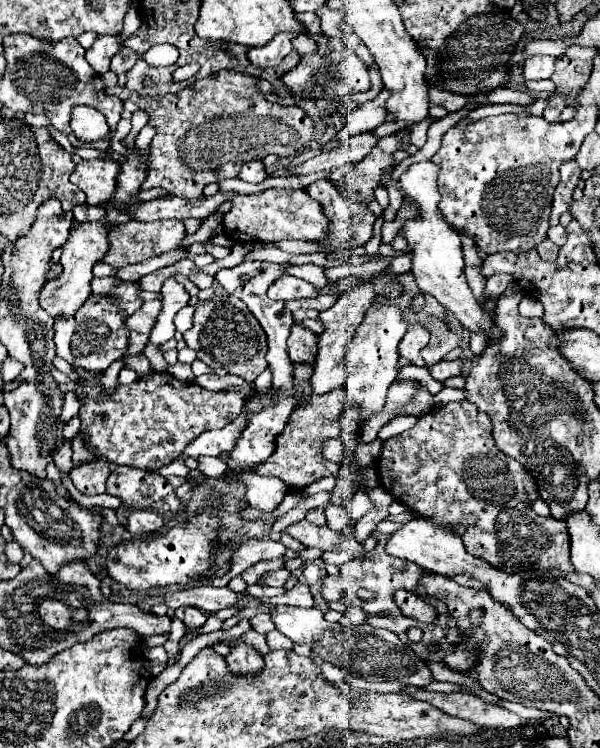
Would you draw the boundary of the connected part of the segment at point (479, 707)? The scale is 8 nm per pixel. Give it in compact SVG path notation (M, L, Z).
M404 687L404 693L412 695L414 699L420 701L428 701L430 705L438 707L440 711L444 711L446 715L454 715L466 721L472 721L476 725L482 727L500 727L500 729L508 729L508 727L518 727L518 725L526 725L530 723L530 719L522 719L494 703L486 703L484 699L460 691L460 693L432 693L420 687Z

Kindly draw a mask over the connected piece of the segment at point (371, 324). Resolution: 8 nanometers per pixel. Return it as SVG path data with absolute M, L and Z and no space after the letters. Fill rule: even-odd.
M374 303L366 311L362 323L356 329L356 335L350 341L350 347L348 347L348 353L346 353L346 389L348 389L350 397L356 403L360 403L360 407L364 407L364 409L368 409L372 413L378 413L384 407L384 399L386 399L388 387L392 385L392 381L398 375L398 343L404 337L406 329L408 329L408 323L404 321L400 307Z

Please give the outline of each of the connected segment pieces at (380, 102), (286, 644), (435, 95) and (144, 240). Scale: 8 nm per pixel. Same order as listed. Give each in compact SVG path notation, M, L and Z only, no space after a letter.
M384 89L376 99L360 105L358 109L354 109L348 117L348 123L346 127L340 131L338 139L348 139L352 135L358 135L358 133L364 133L364 131L370 131L374 129L376 125L384 123L386 121L386 109L384 109L384 103L388 99L388 91Z
M276 629L266 635L266 643L268 643L268 647L272 651L274 649L292 649L292 641L286 635L282 635L280 631L276 631Z
M430 87L430 101L436 105L442 105L448 113L454 113L454 111L466 109L470 103L474 103L474 97L462 97L462 95L450 93L450 91L440 91L436 87Z
M178 219L152 221L152 223L128 221L126 225L118 225L118 229L114 229L114 233L110 233L110 249L106 251L106 257L102 257L102 261L106 261L108 265L112 265L116 269L134 265L134 263L142 263L142 261L158 257L162 253L180 249L180 243L184 237L186 237L186 229L184 229L184 223Z

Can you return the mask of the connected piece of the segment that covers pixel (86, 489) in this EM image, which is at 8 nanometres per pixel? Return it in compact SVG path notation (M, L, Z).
M94 459L92 463L80 463L74 465L70 471L70 477L76 485L86 495L98 495L106 493L106 479L112 473L112 465L106 459Z

